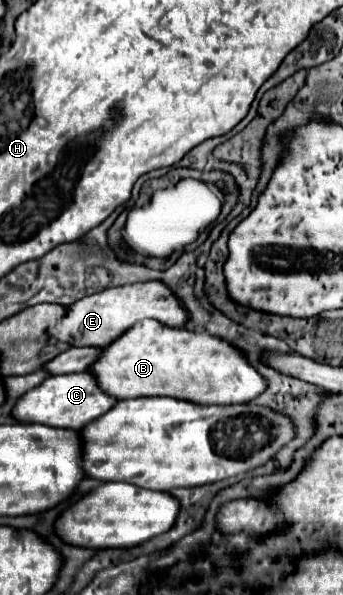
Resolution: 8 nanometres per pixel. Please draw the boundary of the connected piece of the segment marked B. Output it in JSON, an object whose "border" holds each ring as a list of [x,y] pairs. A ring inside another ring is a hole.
{"border":[[[151,319],[135,323],[105,349],[107,351],[103,351],[103,355],[95,361],[91,371],[97,375],[99,387],[117,399],[169,395],[201,405],[229,405],[253,401],[255,397],[259,397],[259,393],[263,393],[263,389],[267,389],[267,379],[249,363],[243,349],[235,349],[235,345],[219,337],[207,337],[201,333],[191,333],[187,329],[171,329]]]}

